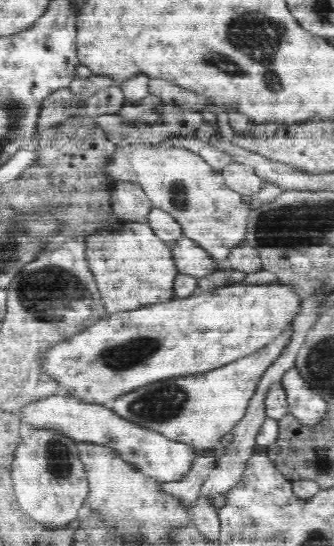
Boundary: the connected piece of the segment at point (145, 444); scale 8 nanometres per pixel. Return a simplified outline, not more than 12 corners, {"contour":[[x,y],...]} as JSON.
{"contour":[[73,395],[26,405],[22,422],[105,445],[149,480],[177,481],[200,454]]}

